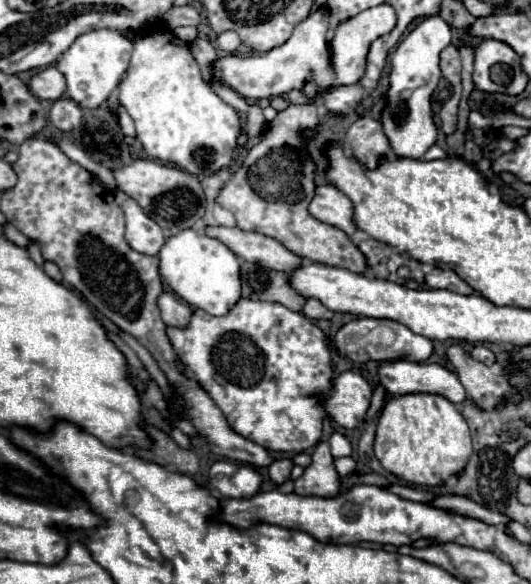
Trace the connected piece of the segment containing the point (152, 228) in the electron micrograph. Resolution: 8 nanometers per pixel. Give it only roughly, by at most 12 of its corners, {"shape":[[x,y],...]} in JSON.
{"shape":[[123,191],[125,241],[137,253],[157,255],[165,243],[161,227]]}

